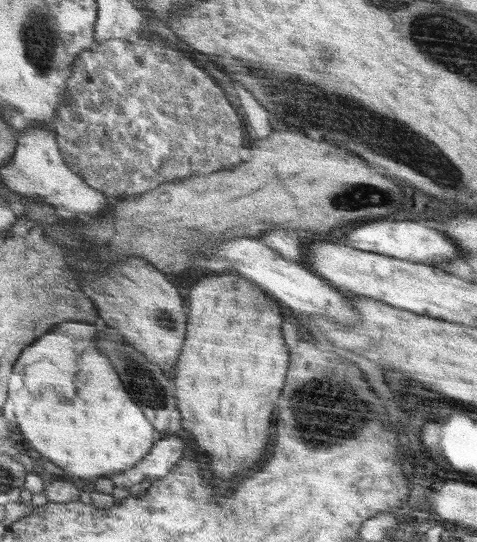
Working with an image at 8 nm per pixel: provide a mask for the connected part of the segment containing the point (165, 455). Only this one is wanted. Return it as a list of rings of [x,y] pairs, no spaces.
[[[164,433],[159,442],[155,442],[153,448],[141,461],[135,470],[125,470],[123,474],[113,476],[114,486],[125,488],[131,484],[139,484],[145,478],[157,480],[170,471],[171,466],[183,456],[183,438],[175,434]]]

